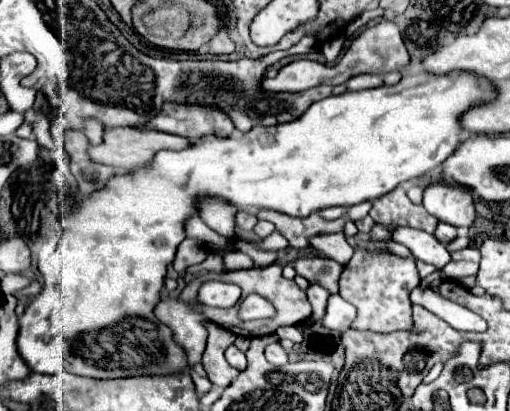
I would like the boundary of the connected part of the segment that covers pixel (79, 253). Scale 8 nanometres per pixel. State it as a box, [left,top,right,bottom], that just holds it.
[16,72,494,378]

